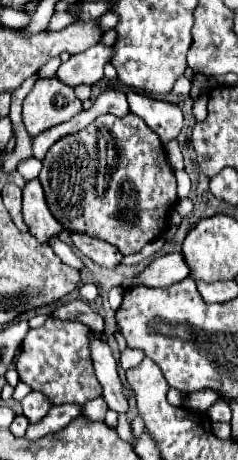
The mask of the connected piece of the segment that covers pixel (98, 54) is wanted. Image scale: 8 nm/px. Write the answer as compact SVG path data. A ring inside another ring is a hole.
M94 45L78 55L72 55L66 63L62 63L56 71L56 77L70 85L94 85L96 81L102 79L102 67L106 61L112 59L112 49L104 45Z

